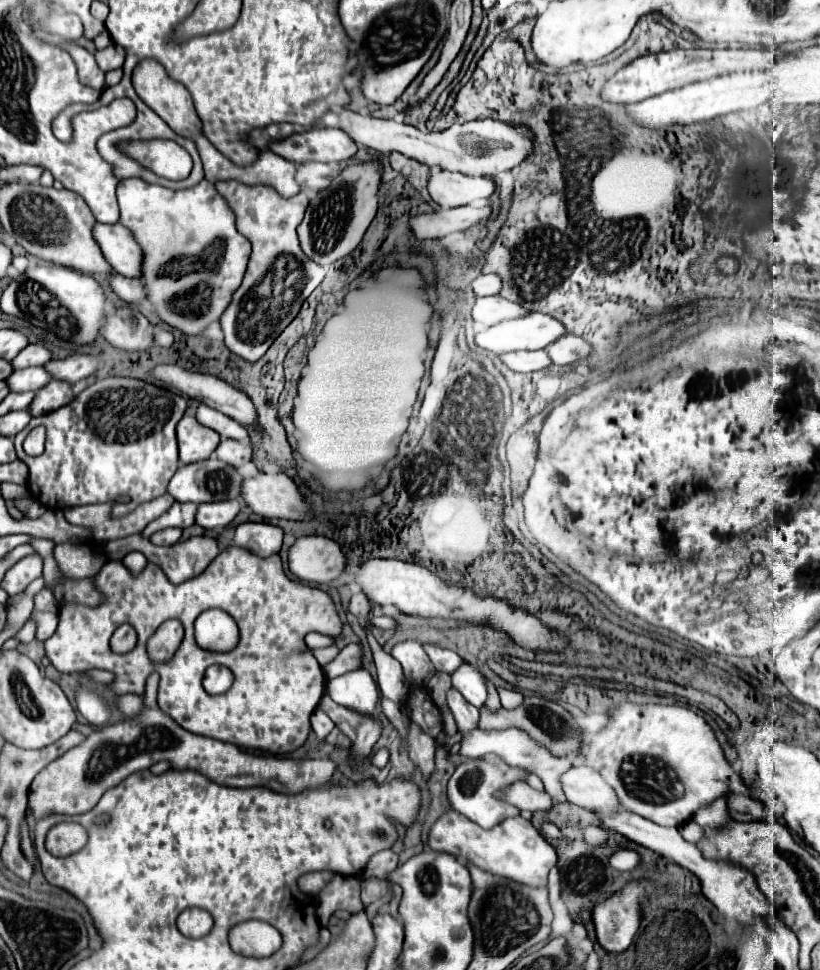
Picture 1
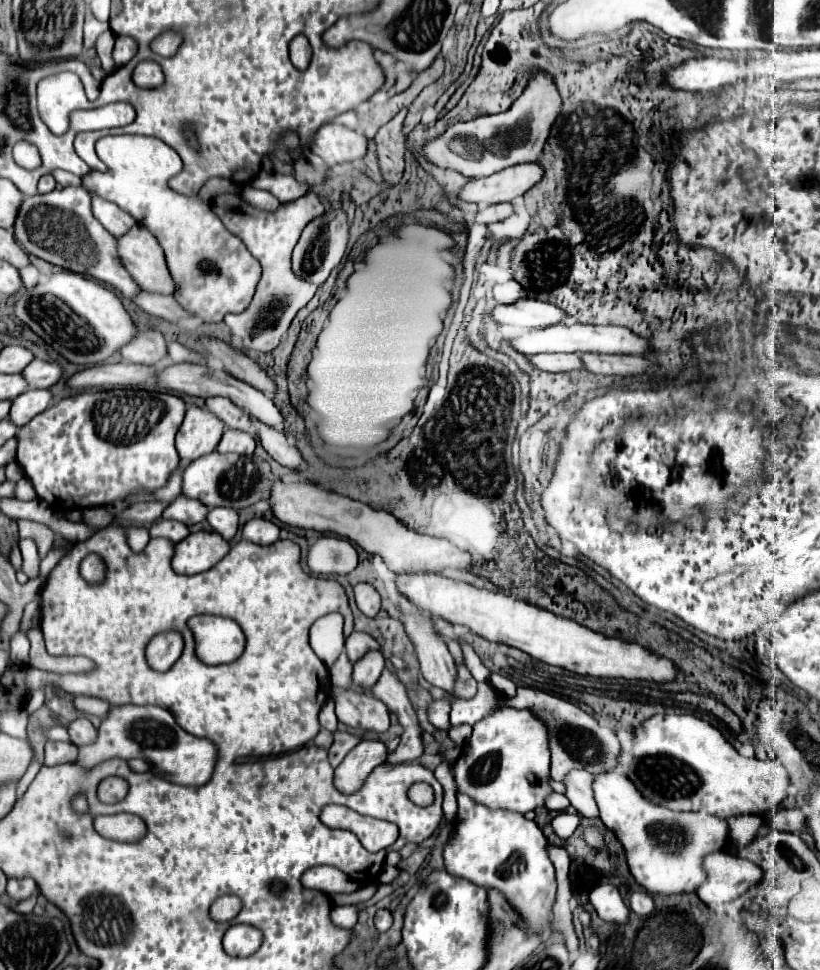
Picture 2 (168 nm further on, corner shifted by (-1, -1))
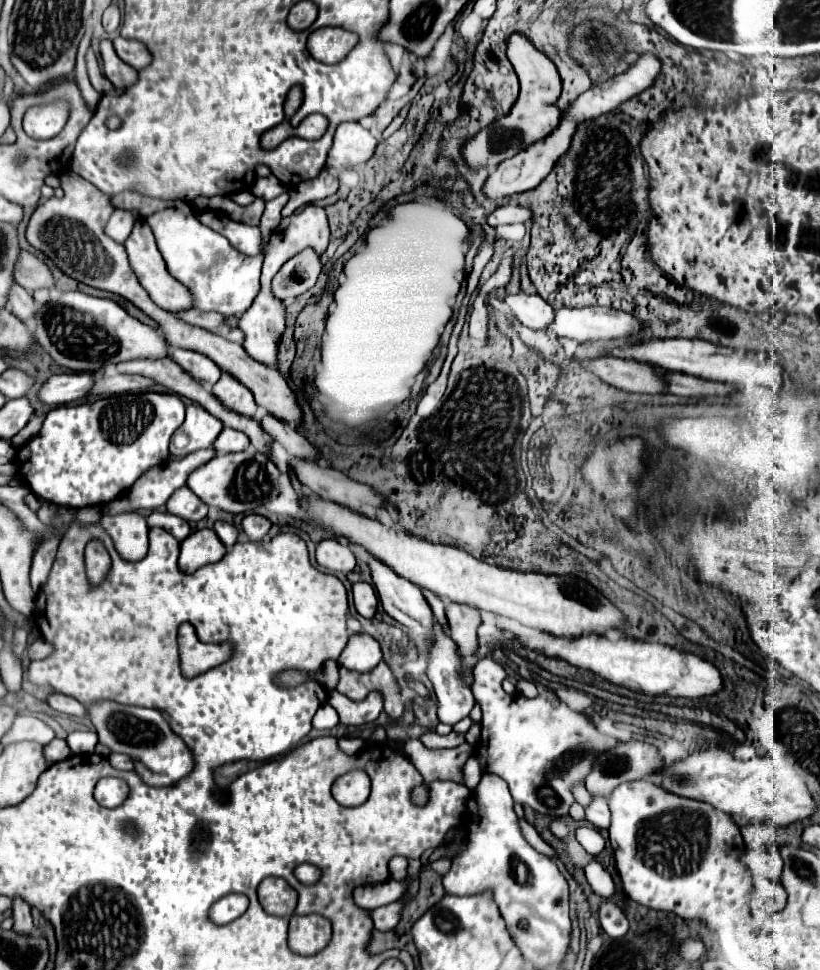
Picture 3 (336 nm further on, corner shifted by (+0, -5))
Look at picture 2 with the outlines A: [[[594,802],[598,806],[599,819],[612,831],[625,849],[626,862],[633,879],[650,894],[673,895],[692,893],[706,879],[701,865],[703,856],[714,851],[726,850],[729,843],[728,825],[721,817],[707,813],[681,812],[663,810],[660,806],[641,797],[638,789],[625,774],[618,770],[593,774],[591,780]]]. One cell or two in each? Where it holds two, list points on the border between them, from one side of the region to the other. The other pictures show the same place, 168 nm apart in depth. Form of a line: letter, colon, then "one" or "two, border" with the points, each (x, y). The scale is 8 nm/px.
A: one

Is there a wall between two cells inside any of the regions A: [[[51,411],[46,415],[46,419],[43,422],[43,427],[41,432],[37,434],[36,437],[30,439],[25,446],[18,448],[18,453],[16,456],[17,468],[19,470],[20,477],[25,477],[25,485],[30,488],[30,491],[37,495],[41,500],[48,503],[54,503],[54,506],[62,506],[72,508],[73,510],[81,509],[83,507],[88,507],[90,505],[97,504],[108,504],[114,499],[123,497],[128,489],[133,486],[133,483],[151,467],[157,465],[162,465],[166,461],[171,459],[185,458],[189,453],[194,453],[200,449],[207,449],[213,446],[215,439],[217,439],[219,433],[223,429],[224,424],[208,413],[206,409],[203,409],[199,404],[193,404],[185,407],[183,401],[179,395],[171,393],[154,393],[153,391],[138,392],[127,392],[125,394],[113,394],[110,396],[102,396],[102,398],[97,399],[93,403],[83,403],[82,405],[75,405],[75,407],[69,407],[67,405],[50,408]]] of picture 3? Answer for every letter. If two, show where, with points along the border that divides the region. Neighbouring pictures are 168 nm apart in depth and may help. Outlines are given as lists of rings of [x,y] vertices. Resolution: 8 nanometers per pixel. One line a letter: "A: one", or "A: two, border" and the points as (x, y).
A: two, border (186, 407), (182, 422), (170, 436), (167, 448), (171, 458)

